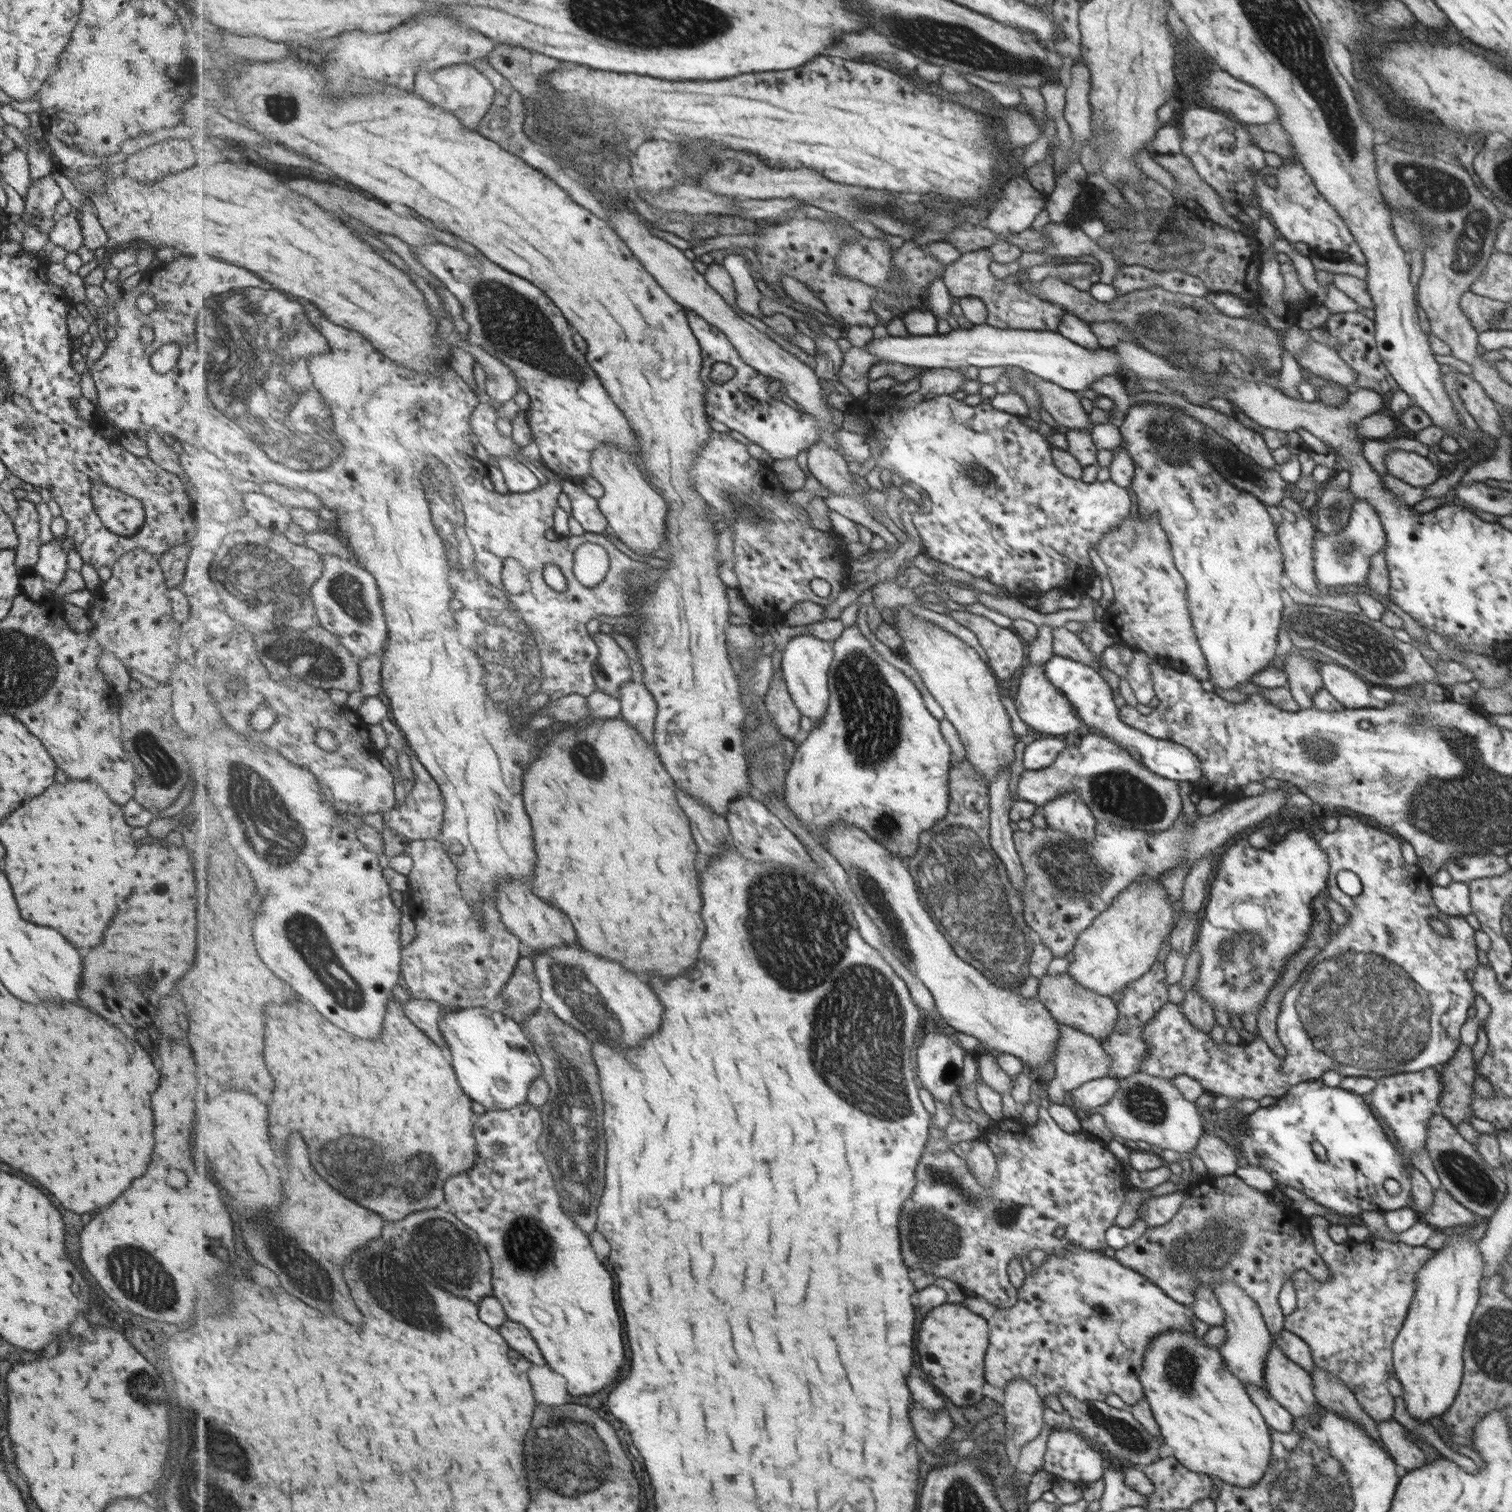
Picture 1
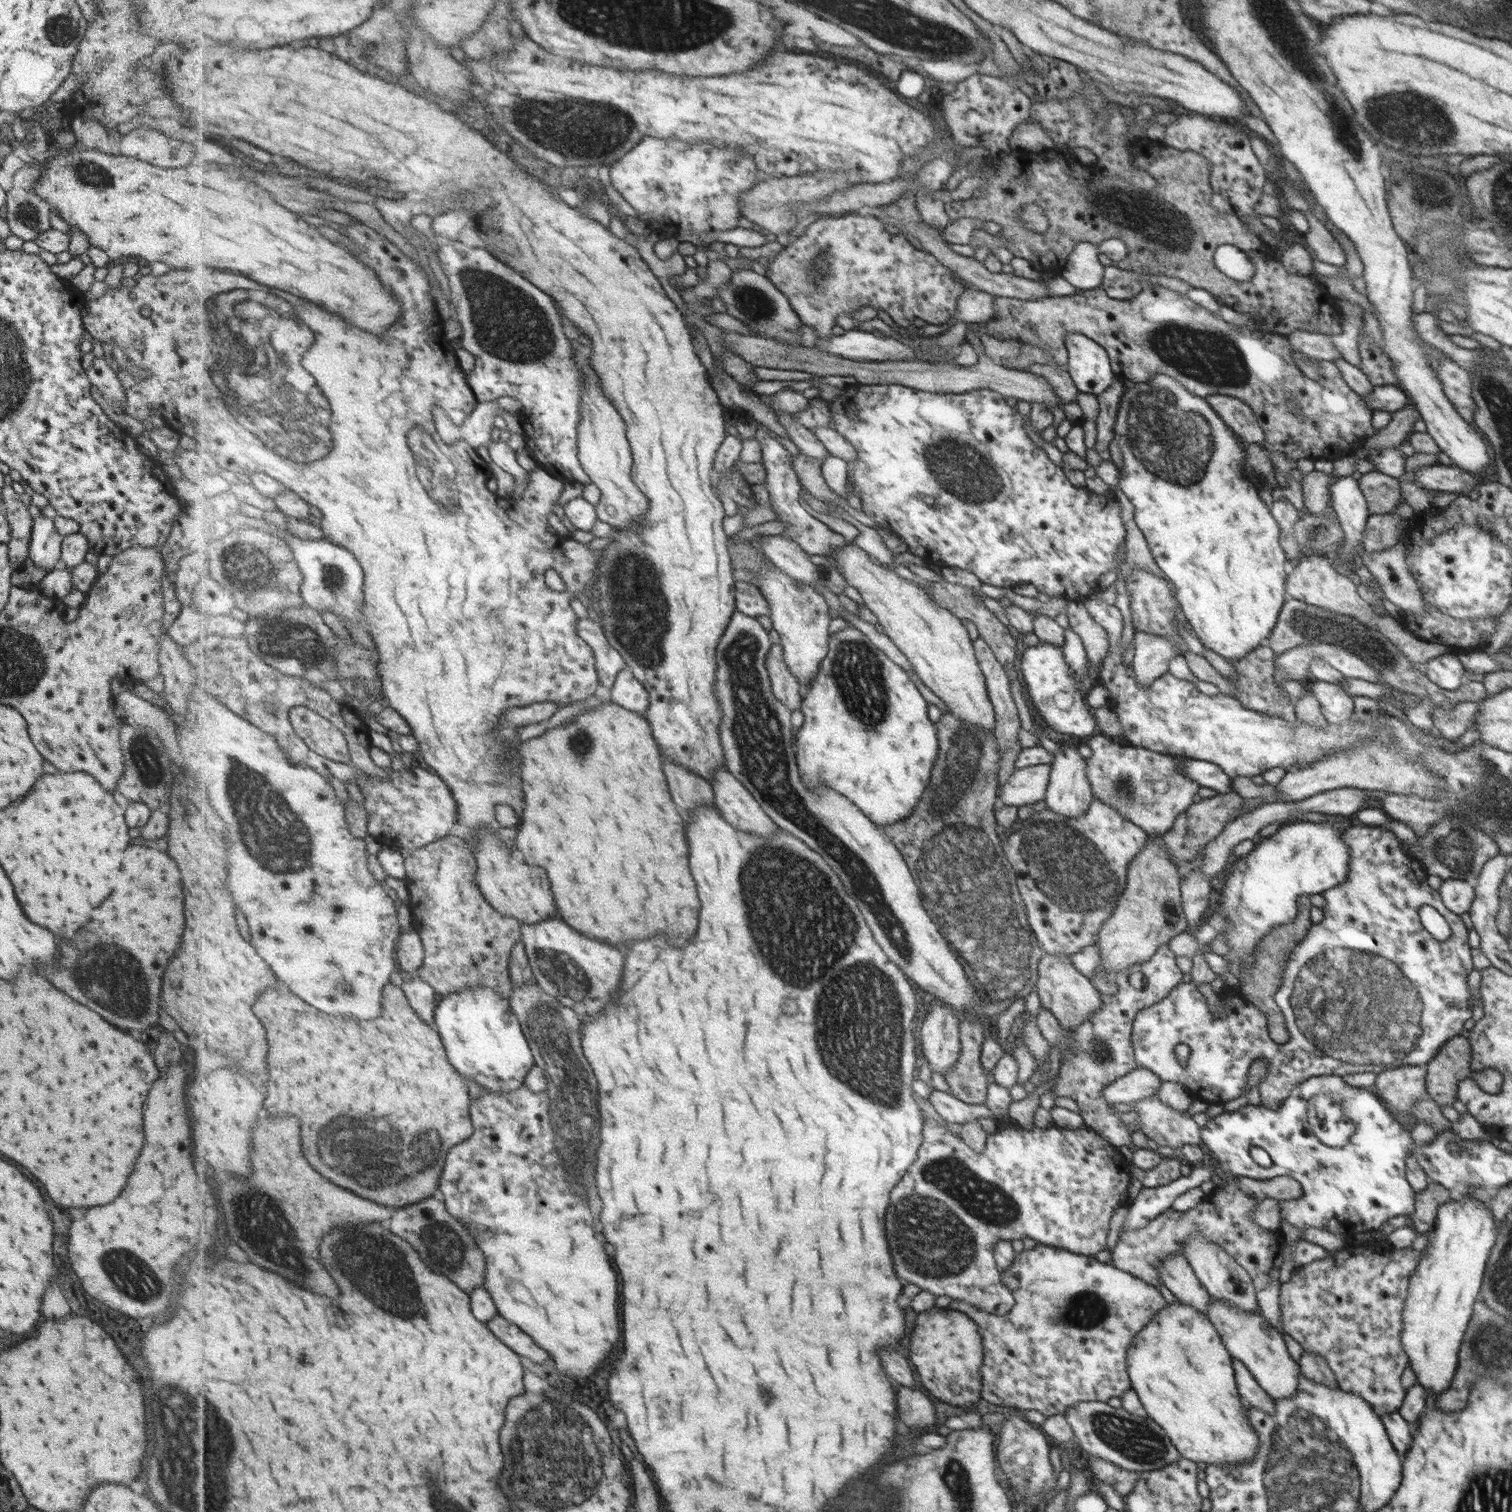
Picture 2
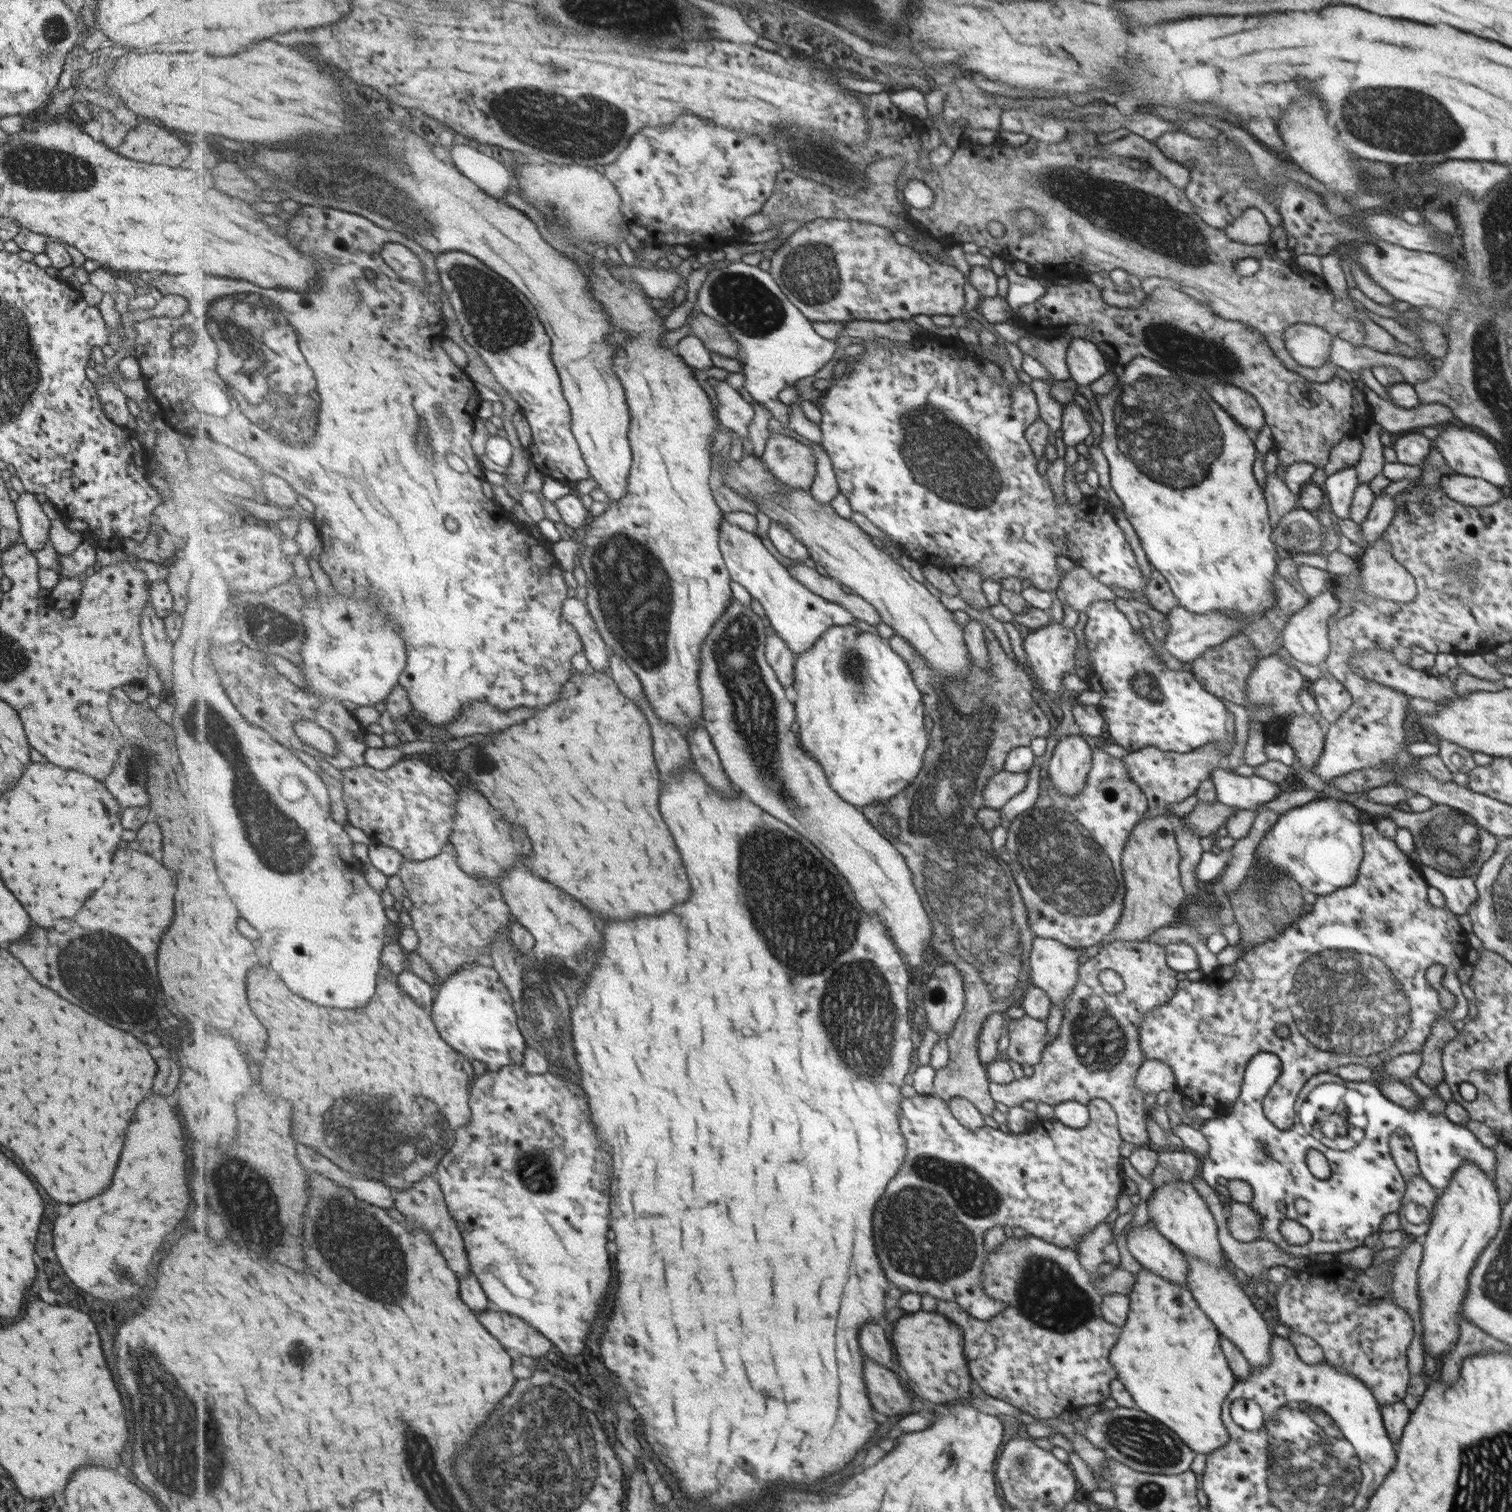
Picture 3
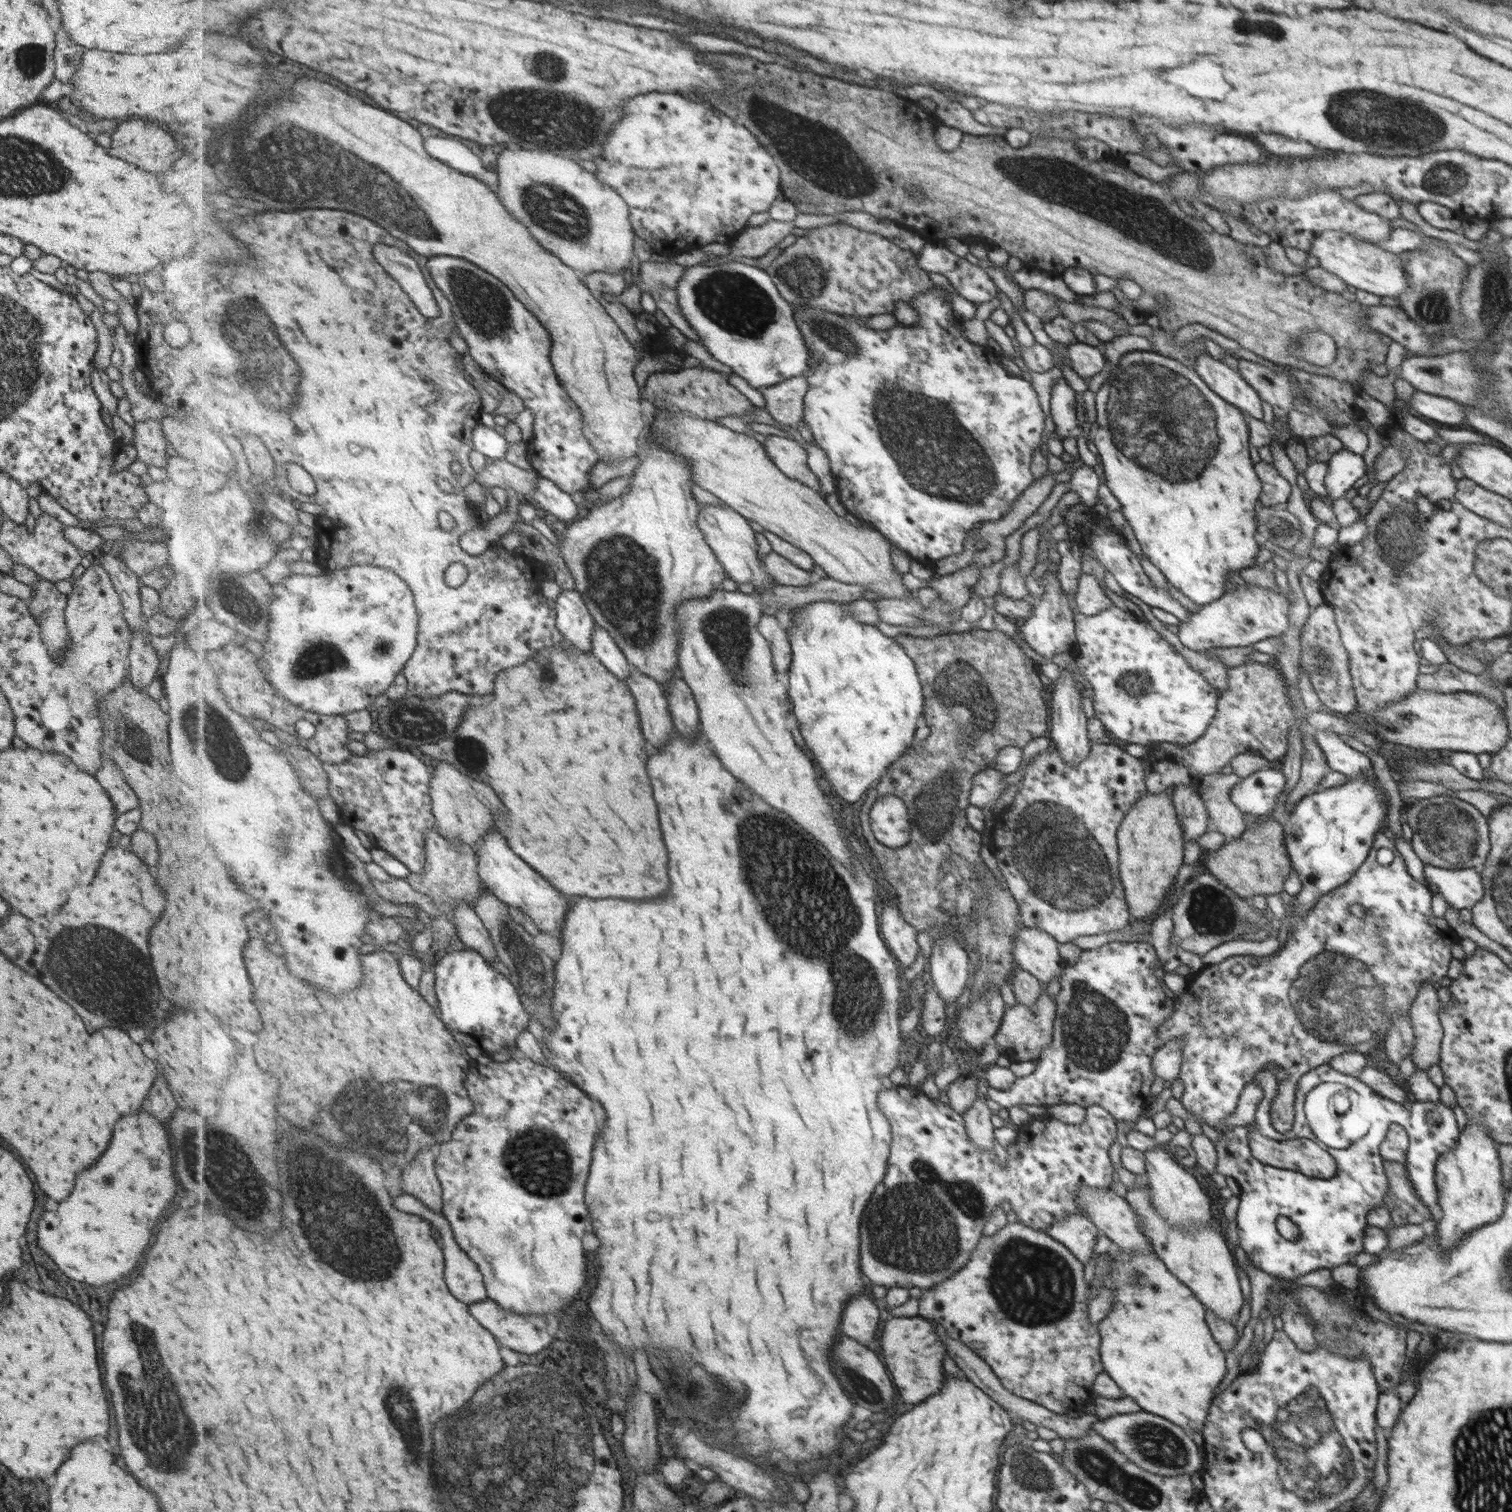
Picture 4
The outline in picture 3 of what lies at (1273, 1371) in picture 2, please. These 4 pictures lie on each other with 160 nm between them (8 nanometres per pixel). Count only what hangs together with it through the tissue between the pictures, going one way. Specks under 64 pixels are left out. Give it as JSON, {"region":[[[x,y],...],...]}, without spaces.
{"region":[[[1183,1254],[1188,1269],[1186,1272],[1186,1288],[1192,1293],[1196,1303],[1204,1311],[1212,1323],[1220,1329],[1221,1336],[1227,1338],[1245,1358],[1251,1369],[1256,1371],[1267,1368],[1269,1364],[1269,1346],[1273,1342],[1274,1334],[1269,1334],[1267,1325],[1259,1312],[1251,1306],[1249,1298],[1239,1288],[1237,1280],[1229,1274],[1227,1269],[1210,1265],[1207,1261],[1197,1257],[1187,1257]]]}

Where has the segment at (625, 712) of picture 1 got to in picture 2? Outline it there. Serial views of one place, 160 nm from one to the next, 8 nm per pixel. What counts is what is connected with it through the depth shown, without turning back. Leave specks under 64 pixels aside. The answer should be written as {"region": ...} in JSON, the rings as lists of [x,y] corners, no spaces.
{"region":[[[625,668],[611,689],[611,700],[646,716],[650,705],[650,694],[634,672],[630,668]]]}

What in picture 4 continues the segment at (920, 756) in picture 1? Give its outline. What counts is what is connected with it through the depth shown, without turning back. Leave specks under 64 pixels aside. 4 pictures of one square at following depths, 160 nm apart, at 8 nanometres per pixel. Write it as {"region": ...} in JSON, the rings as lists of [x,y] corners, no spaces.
{"region":[[[817,601],[805,605],[802,609],[798,610],[796,617],[794,618],[794,625],[787,630],[790,633],[790,641],[792,644],[792,666],[788,670],[789,684],[788,684],[788,696],[792,702],[792,710],[794,716],[797,716],[799,722],[799,729],[804,740],[807,742],[808,748],[811,750],[811,755],[820,769],[822,779],[828,786],[833,787],[833,790],[837,792],[842,799],[847,802],[856,803],[861,802],[861,794],[865,794],[865,790],[879,780],[883,778],[883,772],[887,770],[887,766],[899,758],[909,746],[911,746],[911,740],[913,740],[913,732],[915,732],[915,722],[921,714],[921,688],[919,688],[919,680],[917,680],[917,673],[914,664],[909,659],[909,656],[905,654],[904,648],[896,643],[891,637],[883,635],[875,625],[862,623],[861,620],[857,620],[855,615],[852,615],[846,608],[848,603],[836,603],[835,601]]]}

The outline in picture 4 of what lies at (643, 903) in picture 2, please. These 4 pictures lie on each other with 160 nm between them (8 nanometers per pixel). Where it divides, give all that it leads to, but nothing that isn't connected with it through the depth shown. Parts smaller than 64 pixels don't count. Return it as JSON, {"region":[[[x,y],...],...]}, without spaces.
{"region":[[[547,647],[537,656],[531,657],[527,662],[514,666],[511,670],[501,672],[495,680],[495,692],[491,694],[491,700],[479,706],[471,706],[469,712],[465,711],[465,718],[456,728],[456,731],[449,737],[435,742],[435,744],[419,744],[414,747],[421,754],[426,754],[437,761],[449,761],[451,764],[457,764],[463,772],[469,772],[469,776],[485,780],[501,802],[505,804],[507,812],[499,812],[495,821],[496,828],[509,841],[513,851],[525,860],[527,864],[533,864],[541,876],[545,876],[557,890],[563,894],[581,894],[581,896],[591,896],[599,898],[657,898],[665,890],[669,890],[669,876],[667,876],[667,848],[663,844],[663,834],[659,826],[659,810],[657,802],[653,800],[653,788],[651,780],[647,774],[647,744],[641,734],[641,719],[637,710],[637,701],[633,696],[632,689],[626,681],[615,676],[592,652],[573,652],[563,647]]]}

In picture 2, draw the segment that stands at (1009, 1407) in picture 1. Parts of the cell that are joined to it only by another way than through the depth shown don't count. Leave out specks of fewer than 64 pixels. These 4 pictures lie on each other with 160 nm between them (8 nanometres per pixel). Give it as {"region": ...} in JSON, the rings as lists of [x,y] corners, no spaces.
{"region":[[[1013,1408],[1011,1415],[1003,1421],[996,1457],[1001,1463],[1001,1473],[1005,1474],[1007,1484],[1011,1488],[1015,1488],[1019,1494],[1023,1494],[1029,1505],[1033,1501],[1045,1504],[1051,1498],[1053,1488],[1057,1486],[1057,1476],[1047,1458],[1049,1446],[1045,1442],[1045,1436],[1039,1430],[1033,1430],[1029,1426],[1029,1422],[1023,1420],[1019,1411],[1021,1411],[1019,1408]]]}

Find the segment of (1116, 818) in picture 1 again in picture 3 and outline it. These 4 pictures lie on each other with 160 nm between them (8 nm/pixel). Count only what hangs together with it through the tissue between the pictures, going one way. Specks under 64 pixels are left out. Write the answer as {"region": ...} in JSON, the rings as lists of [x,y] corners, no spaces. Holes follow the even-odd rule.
{"region":[[[1205,745],[1195,751],[1173,752],[1157,747],[1143,747],[1127,753],[1121,760],[1126,766],[1130,779],[1146,796],[1148,810],[1145,817],[1173,815],[1167,810],[1169,804],[1181,802],[1187,796],[1193,796],[1202,780],[1220,765],[1225,763],[1222,748],[1219,745]],[[1005,769],[997,771],[984,784],[984,806],[993,810],[1000,809],[1009,798],[1019,794],[1027,780],[1026,772],[1007,772]]]}

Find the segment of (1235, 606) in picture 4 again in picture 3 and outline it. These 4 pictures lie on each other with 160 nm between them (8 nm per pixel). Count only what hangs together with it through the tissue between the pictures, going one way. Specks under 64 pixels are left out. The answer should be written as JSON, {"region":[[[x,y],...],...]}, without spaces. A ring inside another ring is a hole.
{"region":[[[1324,590],[1312,598],[1312,602],[1300,607],[1297,611],[1291,613],[1291,616],[1287,617],[1283,628],[1280,630],[1280,636],[1282,637],[1283,647],[1293,659],[1310,666],[1319,666],[1321,662],[1326,660],[1329,652],[1327,624],[1336,612],[1337,607],[1338,603],[1335,595]],[[1181,606],[1173,607],[1165,616],[1169,622],[1170,630],[1161,640],[1161,646],[1167,650],[1171,657],[1185,663],[1198,659],[1200,655],[1208,652],[1210,648],[1220,646],[1230,638],[1235,638],[1237,634],[1246,633],[1249,627],[1235,625],[1236,622],[1229,615],[1219,611],[1213,611],[1211,614],[1197,614],[1189,612]]]}

